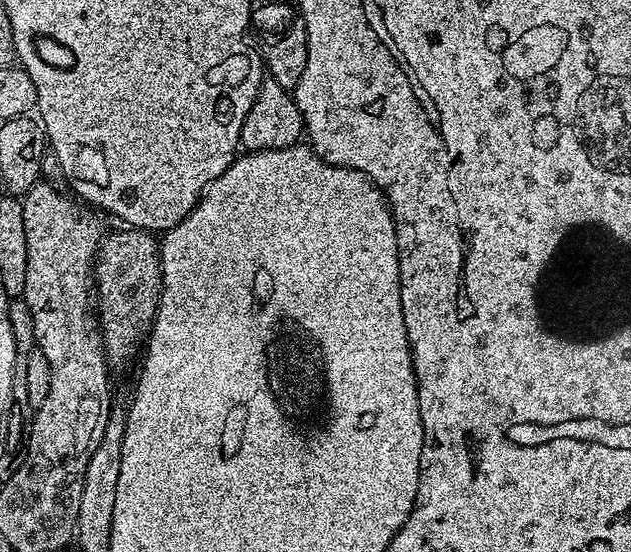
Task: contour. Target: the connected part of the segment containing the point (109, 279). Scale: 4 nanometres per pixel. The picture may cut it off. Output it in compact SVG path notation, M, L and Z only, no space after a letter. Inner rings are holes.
M119 228L116 234L108 233L99 244L93 267L93 302L97 307L97 325L103 336L103 349L110 361L127 362L135 353L140 353L146 343L155 313L159 307L159 292L163 289L163 271L159 268L160 243L150 233L134 228Z

